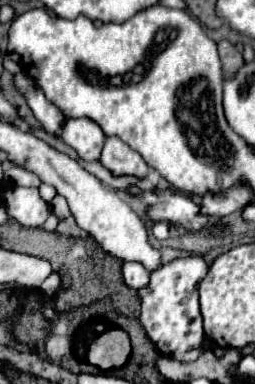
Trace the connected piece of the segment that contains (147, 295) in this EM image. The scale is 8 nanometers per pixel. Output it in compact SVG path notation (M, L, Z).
M185 256L175 258L171 262L161 264L157 272L151 272L149 288L139 290L141 298L141 326L145 328L147 336L153 340L157 350L169 350L167 356L189 362L197 360L201 354L205 354L205 332L203 332L203 320L199 310L199 284L205 278L209 266L201 256Z

